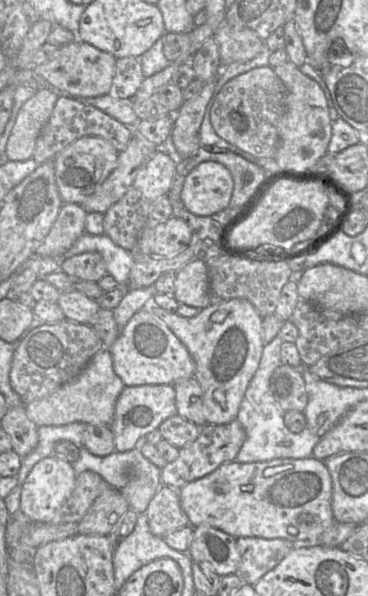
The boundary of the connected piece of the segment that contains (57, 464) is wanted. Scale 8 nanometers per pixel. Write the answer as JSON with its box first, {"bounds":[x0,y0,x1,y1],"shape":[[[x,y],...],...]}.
{"bounds":[20,455,76,523],"shape":[[[59,455],[39,461],[22,485],[20,511],[36,523],[51,523],[54,515],[72,494],[76,474],[72,463]]]}

